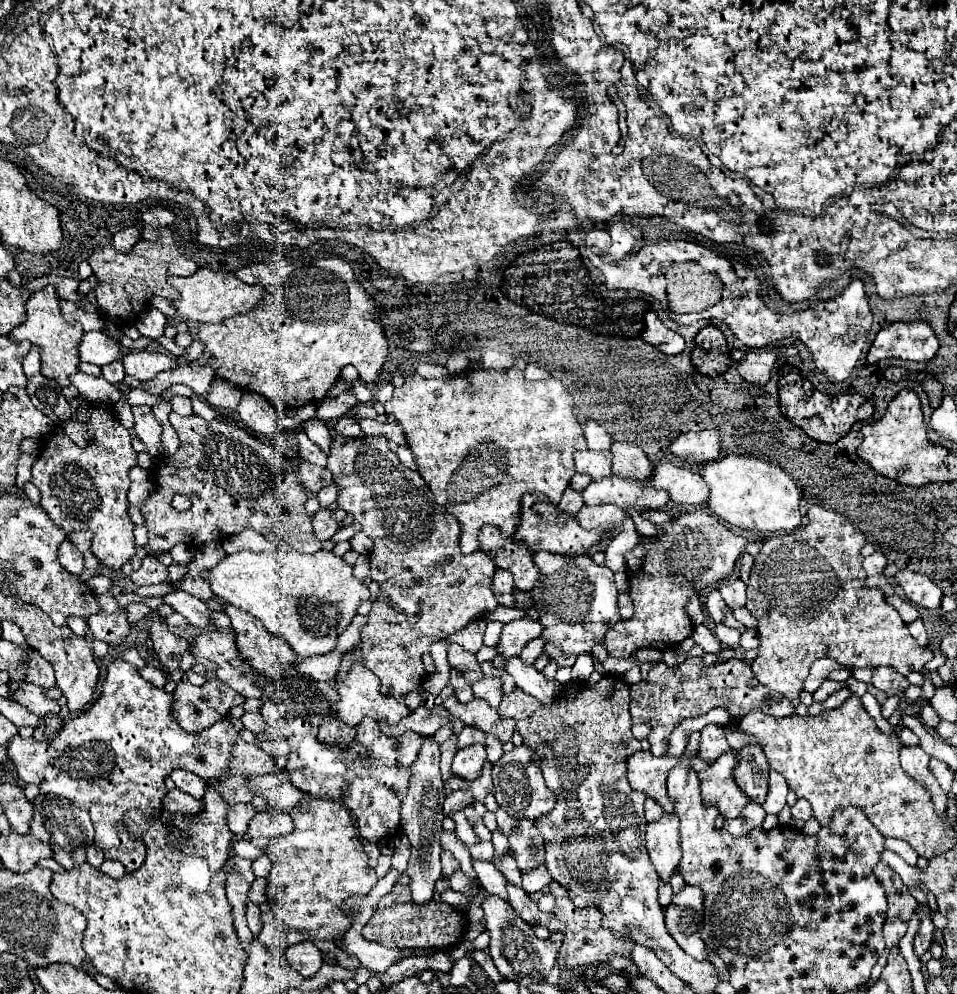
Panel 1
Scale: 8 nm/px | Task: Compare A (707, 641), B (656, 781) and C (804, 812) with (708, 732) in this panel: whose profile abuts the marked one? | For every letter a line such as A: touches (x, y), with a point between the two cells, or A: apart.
A: apart
B: touches (710, 724)
C: apart

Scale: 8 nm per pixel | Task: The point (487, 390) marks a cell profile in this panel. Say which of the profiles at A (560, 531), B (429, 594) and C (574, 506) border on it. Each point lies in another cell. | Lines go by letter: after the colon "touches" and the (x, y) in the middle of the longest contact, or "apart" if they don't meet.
A: touches (520, 506)
B: touches (445, 510)
C: touches (562, 495)

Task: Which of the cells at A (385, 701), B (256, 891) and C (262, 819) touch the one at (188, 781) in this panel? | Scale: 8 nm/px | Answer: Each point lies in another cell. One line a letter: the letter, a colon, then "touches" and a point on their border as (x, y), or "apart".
A: apart
B: apart
C: apart

